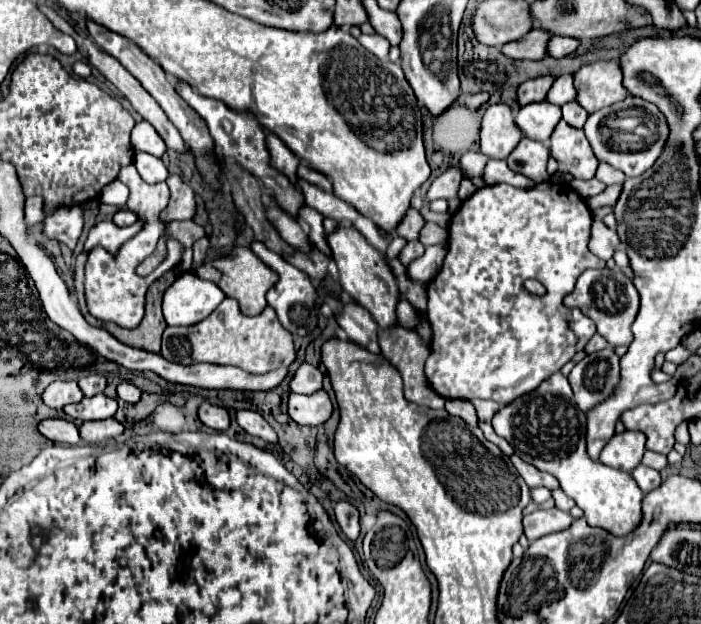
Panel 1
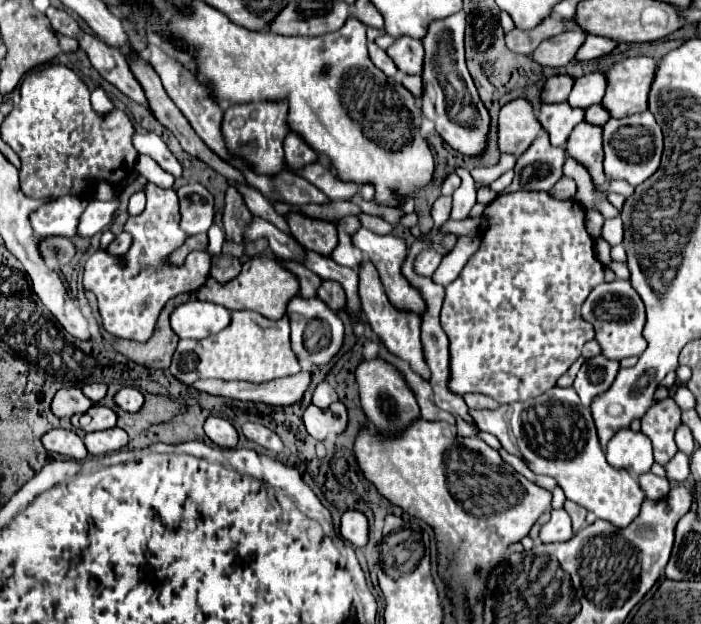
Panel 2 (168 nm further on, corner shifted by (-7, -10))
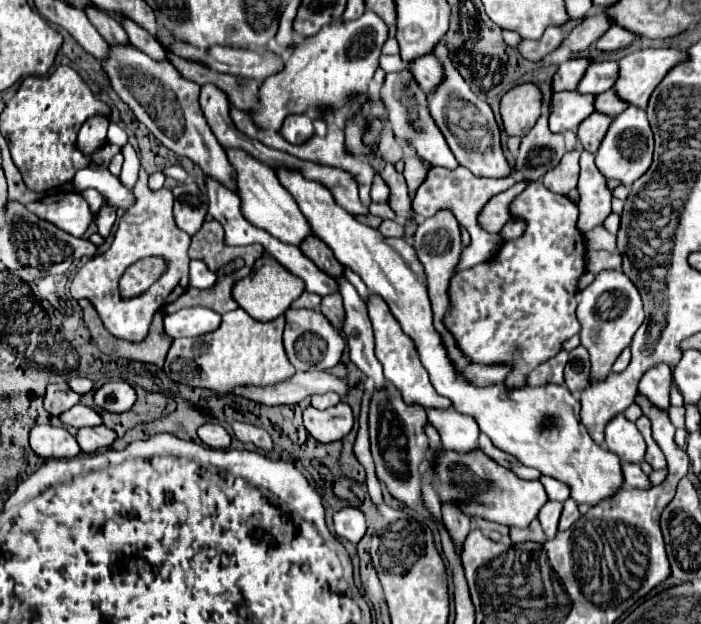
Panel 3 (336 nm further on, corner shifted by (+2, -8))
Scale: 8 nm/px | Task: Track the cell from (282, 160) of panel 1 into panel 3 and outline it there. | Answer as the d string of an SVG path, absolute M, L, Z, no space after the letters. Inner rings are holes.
M292 115L284 119L284 125L280 129L282 137L294 145L304 143L306 139L310 139L314 135L314 127L312 127L312 119L308 115Z

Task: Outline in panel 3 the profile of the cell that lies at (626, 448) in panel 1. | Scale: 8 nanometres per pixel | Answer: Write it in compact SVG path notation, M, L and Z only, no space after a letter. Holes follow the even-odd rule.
M622 413L606 425L606 447L608 451L616 453L620 461L628 463L640 463L646 451L646 443L640 431Z

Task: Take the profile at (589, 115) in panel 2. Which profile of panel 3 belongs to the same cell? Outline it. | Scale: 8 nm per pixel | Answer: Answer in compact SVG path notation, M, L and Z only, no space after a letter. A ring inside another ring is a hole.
M614 89L596 95L596 103L594 105L596 105L596 111L606 113L606 115L612 115L612 117L618 115L618 113L622 113L628 107L626 101L620 101L620 97L616 97L616 91Z

